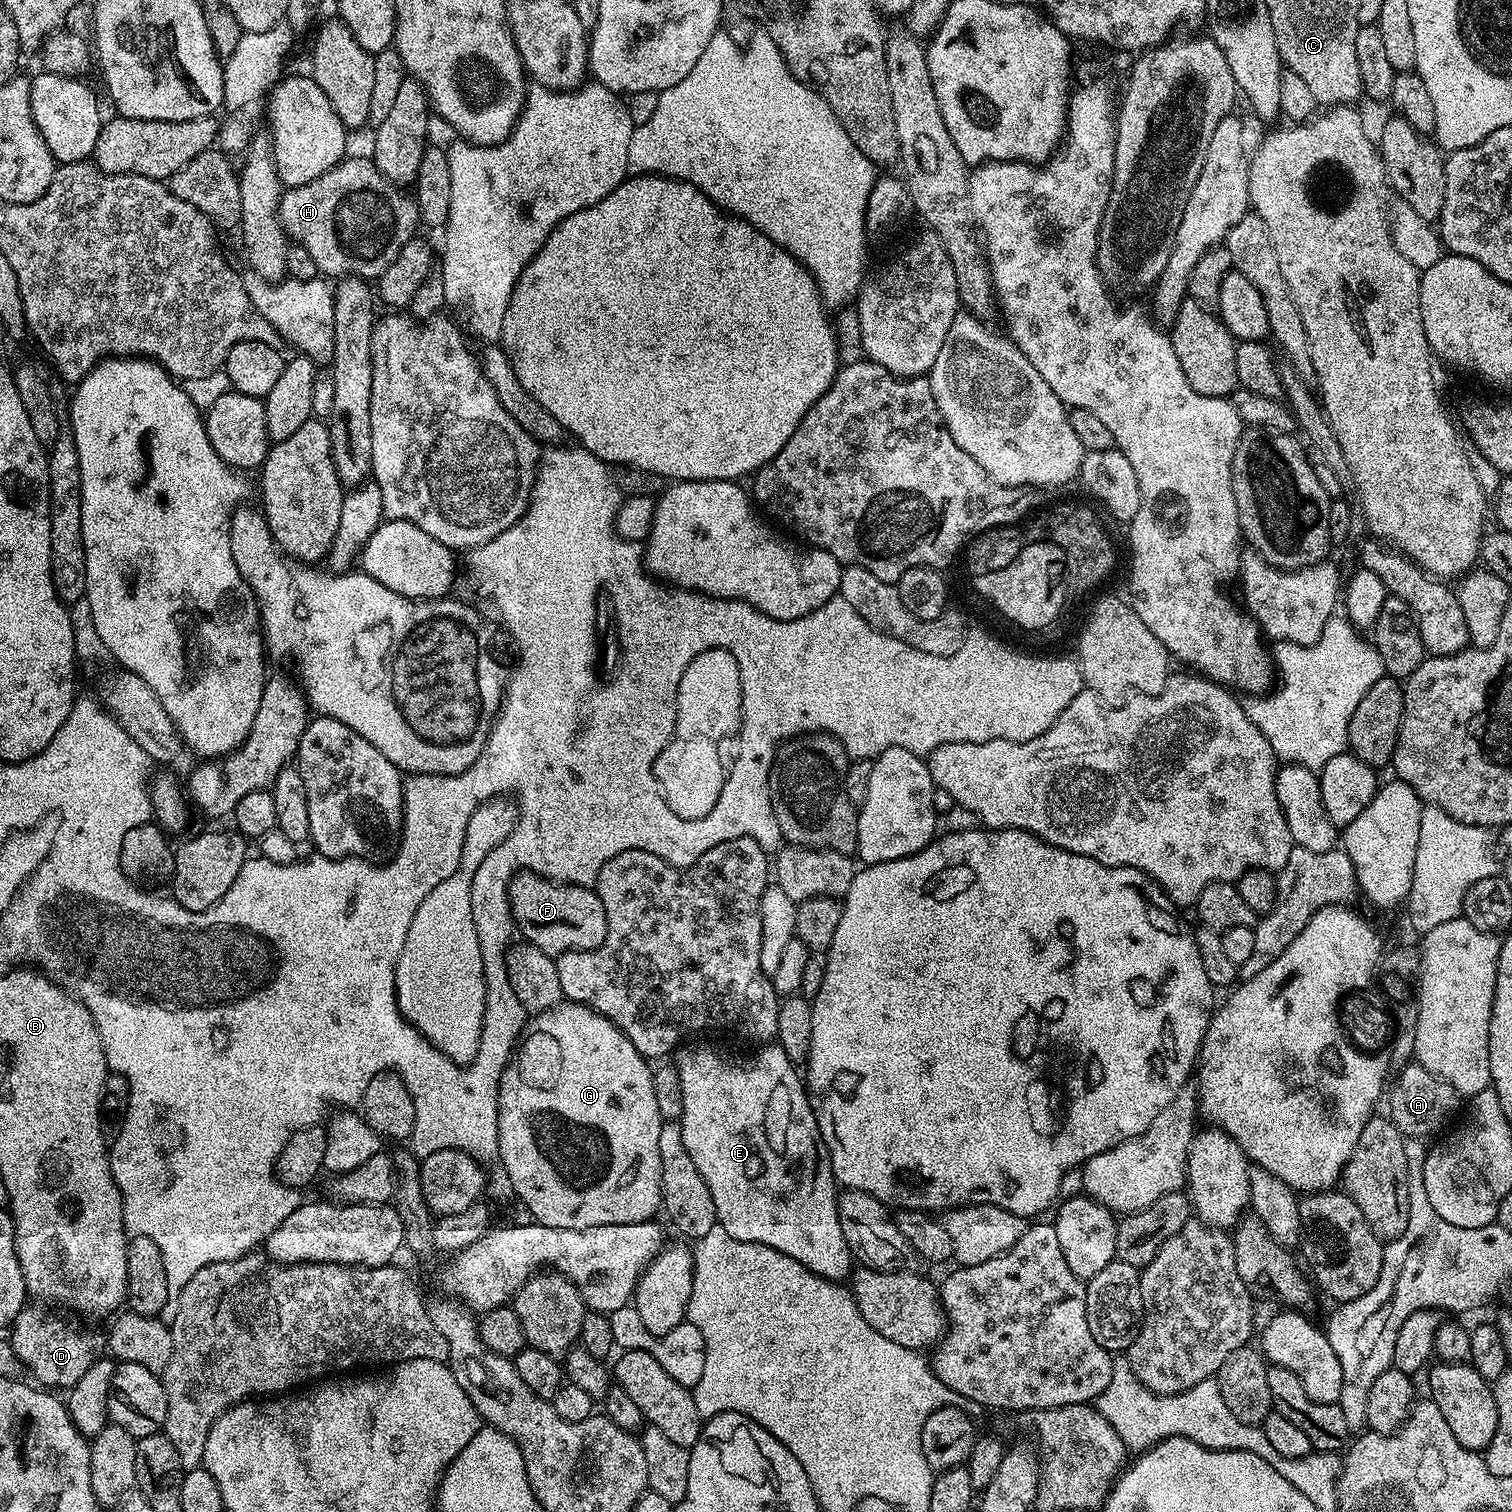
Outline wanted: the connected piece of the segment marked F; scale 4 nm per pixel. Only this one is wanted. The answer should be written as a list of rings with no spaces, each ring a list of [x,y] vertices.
[[[517,871],[508,882],[508,904],[525,941],[553,958],[563,952],[592,952],[602,946],[608,923],[595,887],[550,880],[536,872]]]

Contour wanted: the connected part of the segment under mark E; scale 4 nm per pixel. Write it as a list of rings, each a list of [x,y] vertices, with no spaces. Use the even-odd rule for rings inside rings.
[[[768,1042],[757,1047],[753,1056],[745,1060],[731,1060],[712,1048],[687,1048],[681,1047],[675,1053],[674,1063],[678,1070],[678,1078],[682,1078],[682,1114],[678,1121],[682,1130],[682,1142],[686,1142],[686,1150],[690,1150],[690,1158],[694,1166],[698,1166],[698,1174],[702,1174],[702,1182],[706,1182],[706,1190],[710,1190],[710,1198],[714,1198],[714,1210],[716,1211],[716,1222],[722,1225],[730,1238],[738,1238],[742,1242],[754,1242],[762,1246],[770,1246],[806,1266],[814,1274],[818,1274],[824,1280],[833,1282],[844,1282],[851,1277],[854,1271],[854,1257],[848,1248],[846,1234],[842,1234],[842,1225],[838,1223],[838,1206],[836,1197],[838,1185],[836,1175],[832,1172],[832,1160],[828,1157],[828,1151],[824,1140],[818,1130],[816,1115],[812,1109],[812,1103],[808,1101],[808,1090],[805,1081],[798,1073],[797,1065],[782,1050],[779,1043]]]

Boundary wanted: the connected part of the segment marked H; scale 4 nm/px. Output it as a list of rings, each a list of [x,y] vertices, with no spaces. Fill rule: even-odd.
[[[349,155],[347,158],[334,165],[326,174],[314,178],[314,182],[306,182],[302,186],[284,188],[280,194],[280,225],[284,227],[284,234],[289,241],[306,246],[307,252],[314,257],[314,266],[317,273],[325,277],[347,278],[348,266],[356,268],[354,262],[344,260],[340,248],[336,246],[334,240],[334,228],[332,228],[332,218],[340,214],[344,208],[348,208],[354,202],[354,190],[356,188],[376,188],[378,192],[386,194],[396,202],[398,214],[396,216],[396,234],[400,232],[402,246],[410,242],[417,235],[416,226],[421,223],[419,210],[415,199],[411,195],[405,196],[397,185],[391,182],[376,169],[376,165],[371,159],[360,156]]]

